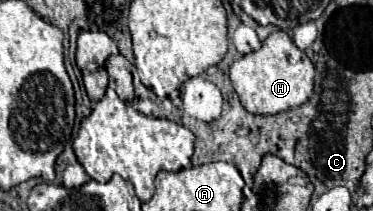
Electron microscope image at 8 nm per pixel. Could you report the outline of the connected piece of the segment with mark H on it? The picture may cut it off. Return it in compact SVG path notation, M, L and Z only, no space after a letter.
M278 29L270 33L266 41L262 41L258 51L244 55L230 65L230 81L248 113L276 115L310 99L314 87L314 65L306 53L294 45L288 33Z

